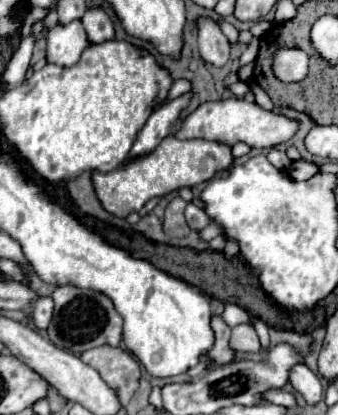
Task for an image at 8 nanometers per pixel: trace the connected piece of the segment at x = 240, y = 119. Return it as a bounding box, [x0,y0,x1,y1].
[175,99,297,149]

